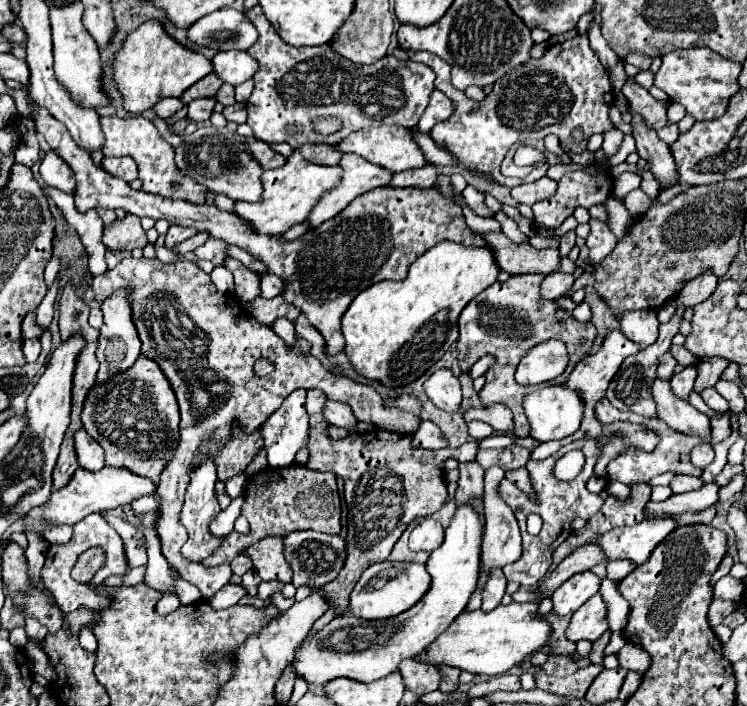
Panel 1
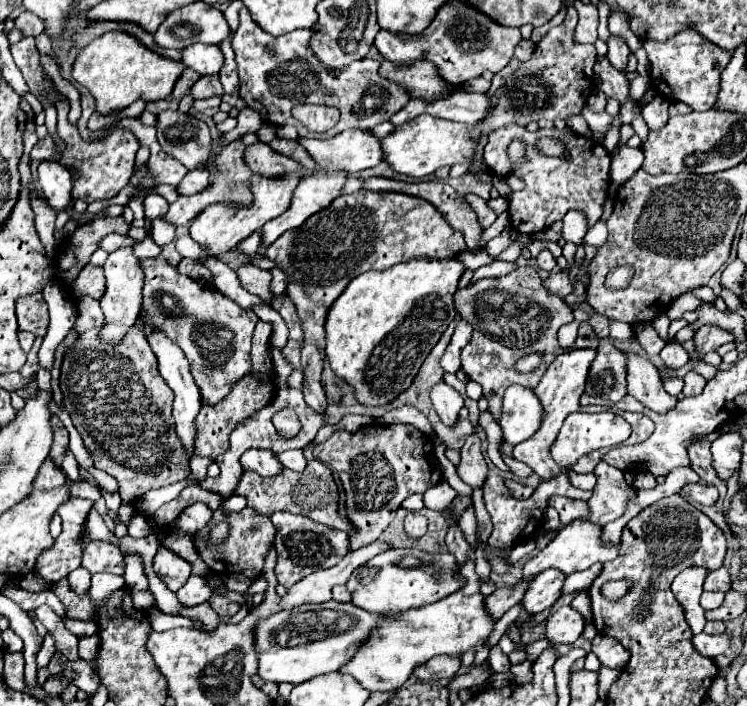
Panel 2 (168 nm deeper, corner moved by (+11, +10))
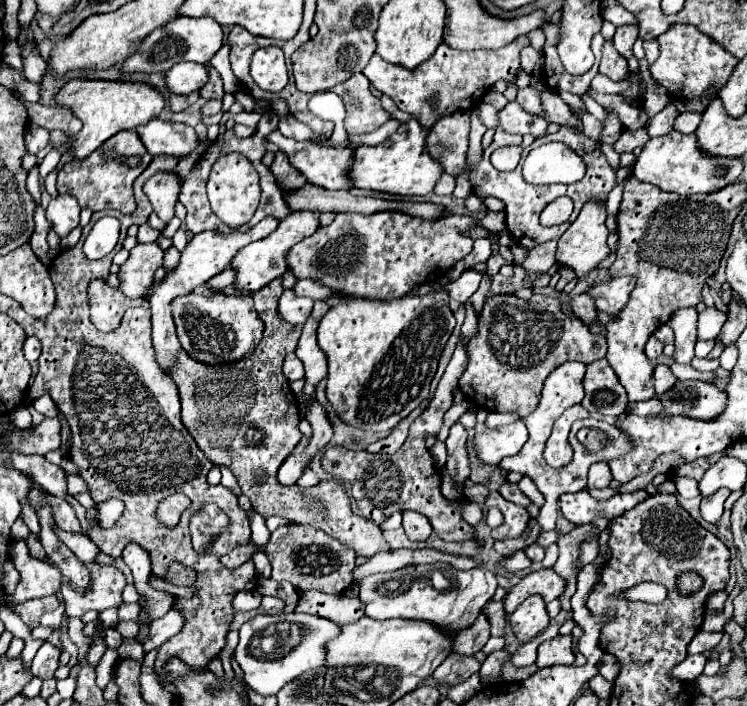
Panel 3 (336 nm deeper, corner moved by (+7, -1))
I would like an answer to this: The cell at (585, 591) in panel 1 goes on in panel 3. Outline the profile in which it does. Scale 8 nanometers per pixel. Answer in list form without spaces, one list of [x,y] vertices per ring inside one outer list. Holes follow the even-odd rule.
[[[531,596],[529,600],[525,600],[509,616],[509,622],[519,642],[527,642],[541,634],[549,626],[549,616],[545,612],[545,602],[541,602],[541,596]]]

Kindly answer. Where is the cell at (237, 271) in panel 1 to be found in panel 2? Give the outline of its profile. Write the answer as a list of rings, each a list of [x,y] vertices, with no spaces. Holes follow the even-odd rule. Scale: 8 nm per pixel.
[[[245,263],[235,273],[237,273],[241,285],[249,293],[263,297],[263,301],[267,301],[267,303],[273,301],[273,295],[269,291],[269,281],[271,281],[271,273],[269,271],[263,271],[263,269],[255,267],[253,263]]]

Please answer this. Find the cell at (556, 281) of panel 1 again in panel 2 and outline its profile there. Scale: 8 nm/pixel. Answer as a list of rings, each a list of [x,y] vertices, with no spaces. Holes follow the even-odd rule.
[[[563,269],[563,271],[555,271],[555,273],[551,273],[545,281],[543,281],[543,287],[549,291],[549,293],[553,293],[553,295],[557,295],[557,297],[567,297],[569,293],[571,293],[571,281],[569,281],[569,273]]]

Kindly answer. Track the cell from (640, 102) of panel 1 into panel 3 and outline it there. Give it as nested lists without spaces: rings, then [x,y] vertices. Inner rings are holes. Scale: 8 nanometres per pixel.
[[[633,24],[633,26],[619,26],[617,32],[615,32],[615,38],[613,38],[613,44],[617,48],[617,52],[625,58],[629,58],[633,54],[633,42],[637,40],[637,34],[639,34],[639,28]]]

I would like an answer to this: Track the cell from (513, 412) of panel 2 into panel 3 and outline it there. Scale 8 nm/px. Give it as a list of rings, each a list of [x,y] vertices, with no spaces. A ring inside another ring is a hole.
[[[523,420],[501,428],[487,428],[485,424],[475,426],[473,448],[477,458],[485,464],[499,464],[507,456],[515,456],[527,440],[527,428]]]

